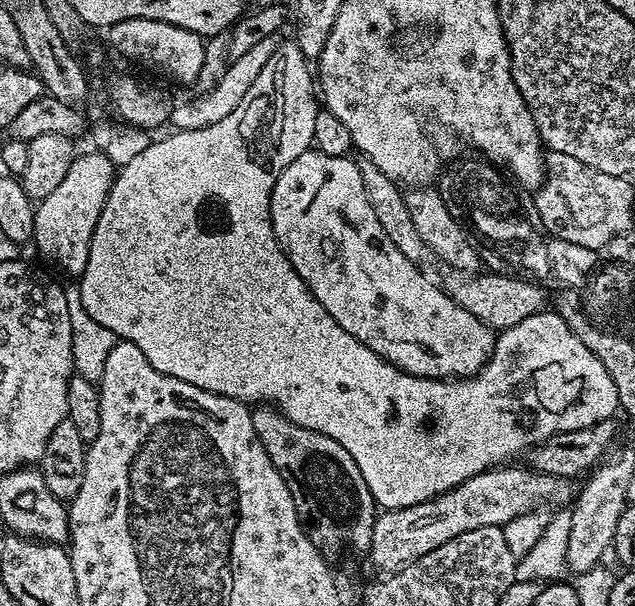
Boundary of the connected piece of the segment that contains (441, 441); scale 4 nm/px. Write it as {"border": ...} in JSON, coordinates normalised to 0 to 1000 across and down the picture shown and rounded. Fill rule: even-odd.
{"border":[[[450,68],[433,81],[422,104],[409,114],[408,125],[397,135],[397,144],[391,147],[378,173],[367,180],[359,193],[324,211],[276,215],[271,219],[274,223],[261,223],[257,229],[244,228],[233,239],[233,246],[227,246],[227,252],[208,259],[208,266],[194,272],[189,285],[181,287],[180,310],[164,332],[157,365],[151,365],[151,384],[145,384],[142,429],[126,455],[124,467],[129,469],[123,474],[121,492],[132,503],[139,523],[164,536],[164,543],[176,543],[181,561],[214,569],[214,576],[227,583],[239,609],[252,616],[269,619],[283,629],[296,629],[296,635],[309,635],[342,652],[376,658],[389,668],[424,668],[447,688],[454,688],[454,695],[479,708],[510,715],[510,721],[523,721],[523,728],[542,734],[542,741],[554,748],[554,761],[561,761],[567,787],[573,787],[591,832],[611,843],[636,840],[643,833],[661,833],[688,817],[710,810],[718,800],[737,794],[737,787],[750,787],[770,777],[773,771],[802,766],[808,759],[803,757],[808,751],[816,751],[820,744],[833,746],[872,718],[901,708],[920,708],[926,701],[939,701],[962,690],[969,683],[965,678],[975,677],[972,639],[965,634],[964,622],[937,583],[907,556],[907,550],[872,510],[846,513],[838,523],[825,523],[825,530],[795,541],[780,558],[778,581],[751,619],[718,625],[669,625],[636,616],[624,602],[586,583],[580,569],[561,563],[554,550],[535,543],[535,536],[523,530],[523,517],[517,517],[517,510],[510,510],[510,503],[504,503],[504,497],[491,490],[472,450],[460,444],[460,431],[454,431],[454,424],[444,414],[438,393],[431,389],[425,363],[428,312],[441,285],[447,285],[447,279],[460,272],[466,259],[490,248],[494,234],[491,213],[498,206],[498,186],[502,180],[504,170],[498,162],[498,137],[491,129],[490,106],[463,69]]]}

